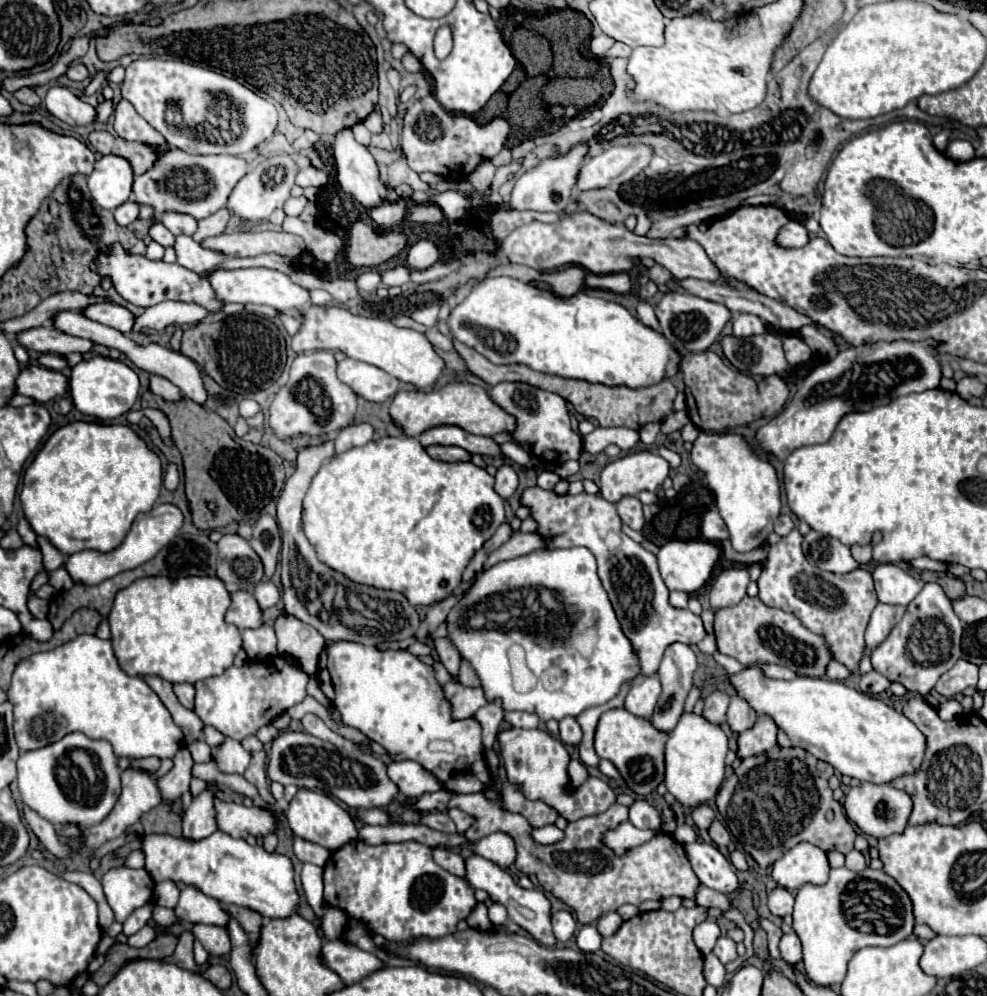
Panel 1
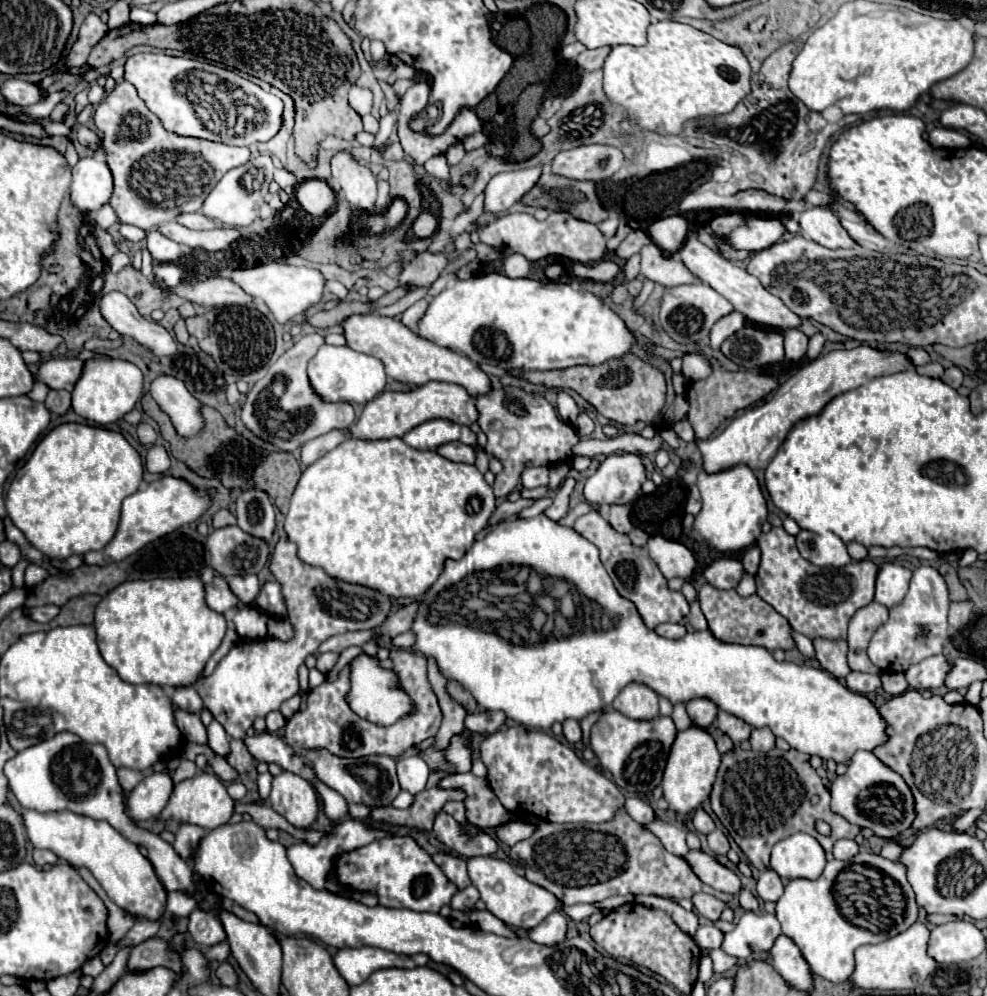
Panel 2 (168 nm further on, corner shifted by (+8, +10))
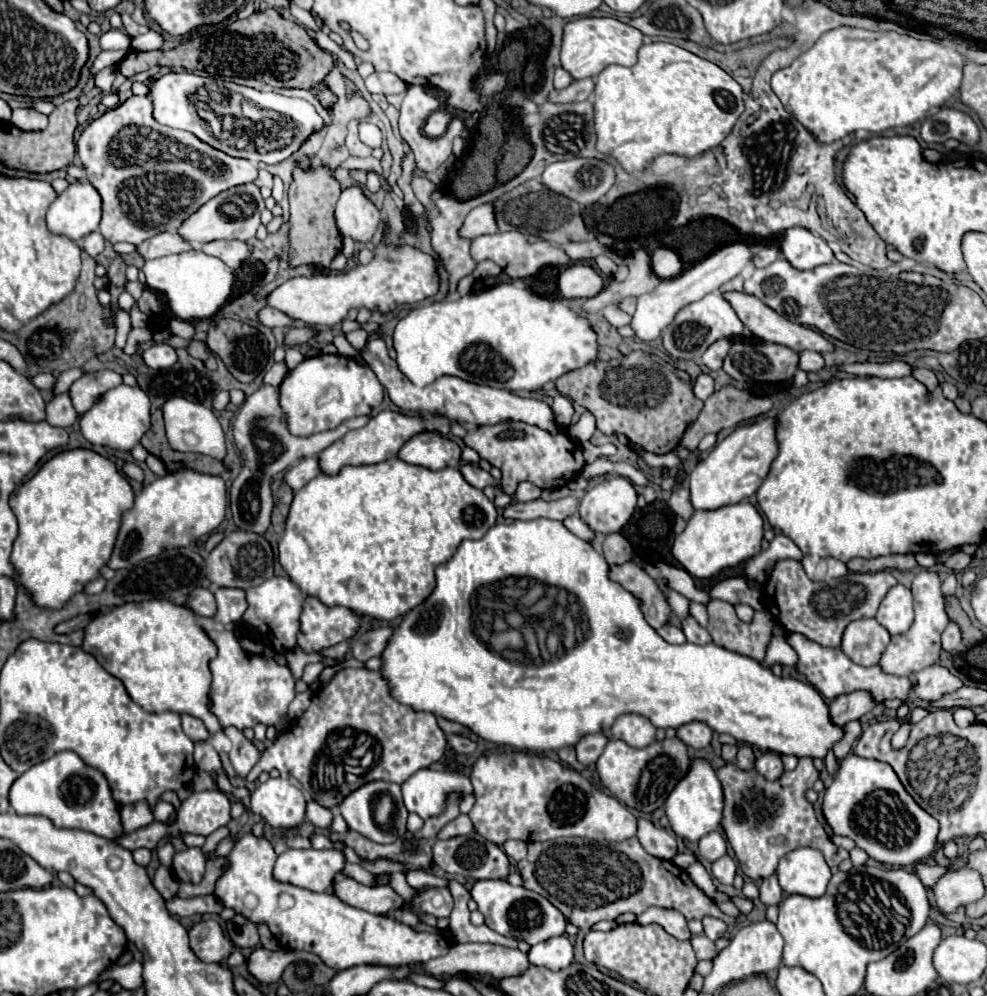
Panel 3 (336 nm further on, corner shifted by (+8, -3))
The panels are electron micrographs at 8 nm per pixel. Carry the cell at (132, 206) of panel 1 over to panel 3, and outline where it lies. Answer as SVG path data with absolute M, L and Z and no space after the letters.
M95 230L95 232L91 232L89 236L83 238L83 250L85 250L87 254L91 254L93 258L95 258L97 254L101 254L103 248L105 248L105 238L103 238L103 234L101 234L99 230Z

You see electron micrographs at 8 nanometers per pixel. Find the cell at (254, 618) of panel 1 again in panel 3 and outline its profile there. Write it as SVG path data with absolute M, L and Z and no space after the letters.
M195 588L195 590L189 594L187 606L189 606L197 616L205 616L205 618L215 616L215 612L217 612L215 596L213 596L213 592L207 590L207 588Z

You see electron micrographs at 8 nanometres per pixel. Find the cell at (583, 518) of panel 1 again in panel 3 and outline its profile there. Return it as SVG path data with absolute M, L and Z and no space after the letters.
M627 562L621 566L609 566L609 578L621 584L627 592L631 592L641 602L641 612L651 628L659 630L661 626L669 622L671 606L661 586L635 562Z

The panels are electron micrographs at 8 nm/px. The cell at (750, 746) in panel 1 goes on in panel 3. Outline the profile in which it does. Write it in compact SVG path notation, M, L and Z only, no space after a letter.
M763 752L763 756L755 760L755 768L763 776L769 776L769 780L775 780L783 772L781 756L775 754L775 752Z

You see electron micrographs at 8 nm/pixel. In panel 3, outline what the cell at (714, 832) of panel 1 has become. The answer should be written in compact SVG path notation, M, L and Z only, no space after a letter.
M725 854L713 862L713 876L723 884L733 884L735 872L737 872L737 864L729 854Z

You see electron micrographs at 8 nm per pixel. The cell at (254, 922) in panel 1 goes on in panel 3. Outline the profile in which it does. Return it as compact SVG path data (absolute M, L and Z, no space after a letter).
M235 914L227 922L227 934L239 948L255 948L259 946L259 932L253 922L249 922L245 916Z

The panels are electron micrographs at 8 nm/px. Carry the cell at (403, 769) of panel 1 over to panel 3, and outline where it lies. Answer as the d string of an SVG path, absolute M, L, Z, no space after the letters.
M423 768L415 772L409 780L401 784L403 802L409 812L419 814L423 820L429 816L437 816L443 812L443 798L449 792L463 792L471 794L473 786L469 776L445 770L431 770Z

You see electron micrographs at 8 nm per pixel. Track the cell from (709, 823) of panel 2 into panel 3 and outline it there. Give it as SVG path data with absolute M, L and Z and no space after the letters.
M709 832L699 840L699 856L709 862L721 858L725 852L727 852L727 844L721 832Z

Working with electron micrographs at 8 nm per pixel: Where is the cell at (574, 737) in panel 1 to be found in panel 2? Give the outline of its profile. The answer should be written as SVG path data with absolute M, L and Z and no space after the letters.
M567 719L567 721L563 723L563 735L565 735L565 739L567 739L569 743L579 743L579 741L581 741L581 735L583 735L579 721Z

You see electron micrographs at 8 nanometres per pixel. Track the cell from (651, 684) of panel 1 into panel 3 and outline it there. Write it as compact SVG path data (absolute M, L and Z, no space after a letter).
M623 714L611 726L611 736L625 740L629 746L643 748L655 740L657 728L651 724L649 718L641 714Z

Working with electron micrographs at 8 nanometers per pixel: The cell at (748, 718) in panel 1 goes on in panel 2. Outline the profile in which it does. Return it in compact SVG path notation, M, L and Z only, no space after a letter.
M719 711L719 715L717 715L717 725L719 725L719 729L721 729L723 733L727 733L727 735L731 737L731 741L733 741L735 745L739 745L741 741L747 741L749 735L751 735L751 727L749 727L745 721L741 721L741 719L725 713L725 711Z

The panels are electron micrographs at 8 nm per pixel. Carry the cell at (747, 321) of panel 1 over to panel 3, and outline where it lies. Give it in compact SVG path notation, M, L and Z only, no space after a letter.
M721 338L721 340L713 342L713 344L707 348L707 352L703 354L701 362L703 362L709 370L719 370L721 364L723 364L723 360L725 360L725 356L727 356L727 352L729 352L729 348L731 348L731 342L729 342L727 338Z

